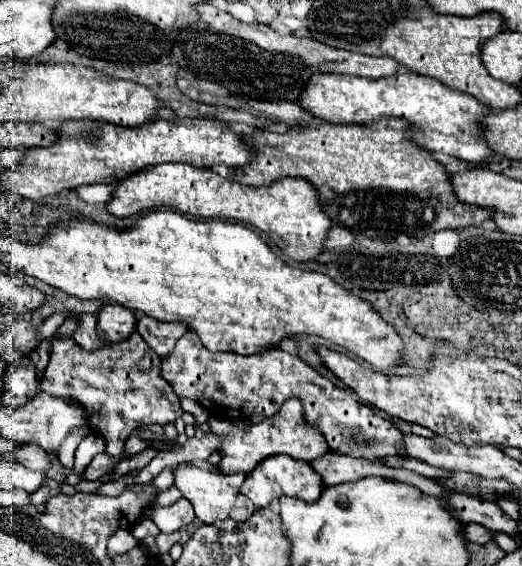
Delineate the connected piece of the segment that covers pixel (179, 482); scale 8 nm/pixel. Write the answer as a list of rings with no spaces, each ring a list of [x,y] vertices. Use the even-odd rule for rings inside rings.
[[[182,463],[174,469],[174,487],[180,489],[182,497],[186,497],[194,511],[196,511],[196,517],[202,521],[202,523],[214,523],[214,521],[220,521],[220,519],[234,519],[234,521],[244,521],[248,519],[252,513],[254,513],[254,505],[242,497],[240,493],[240,485],[242,485],[242,479],[244,475],[220,475],[220,473],[210,473],[210,471],[204,471],[204,469],[198,469],[190,463]]]

